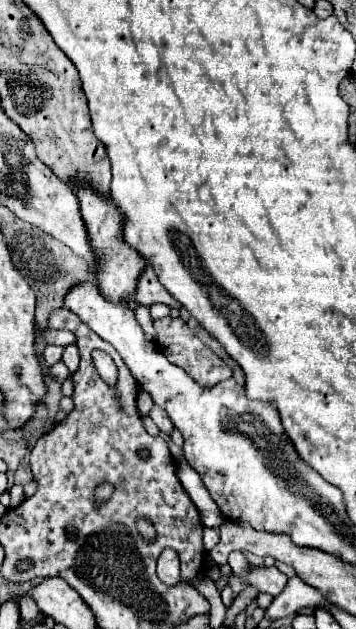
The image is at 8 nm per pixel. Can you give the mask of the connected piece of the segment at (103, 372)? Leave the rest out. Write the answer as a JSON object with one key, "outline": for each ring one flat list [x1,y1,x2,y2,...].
{"outline":[[101,350,92,352,95,368,101,378,109,384,110,387,115,386,118,376,118,371,112,358]]}

